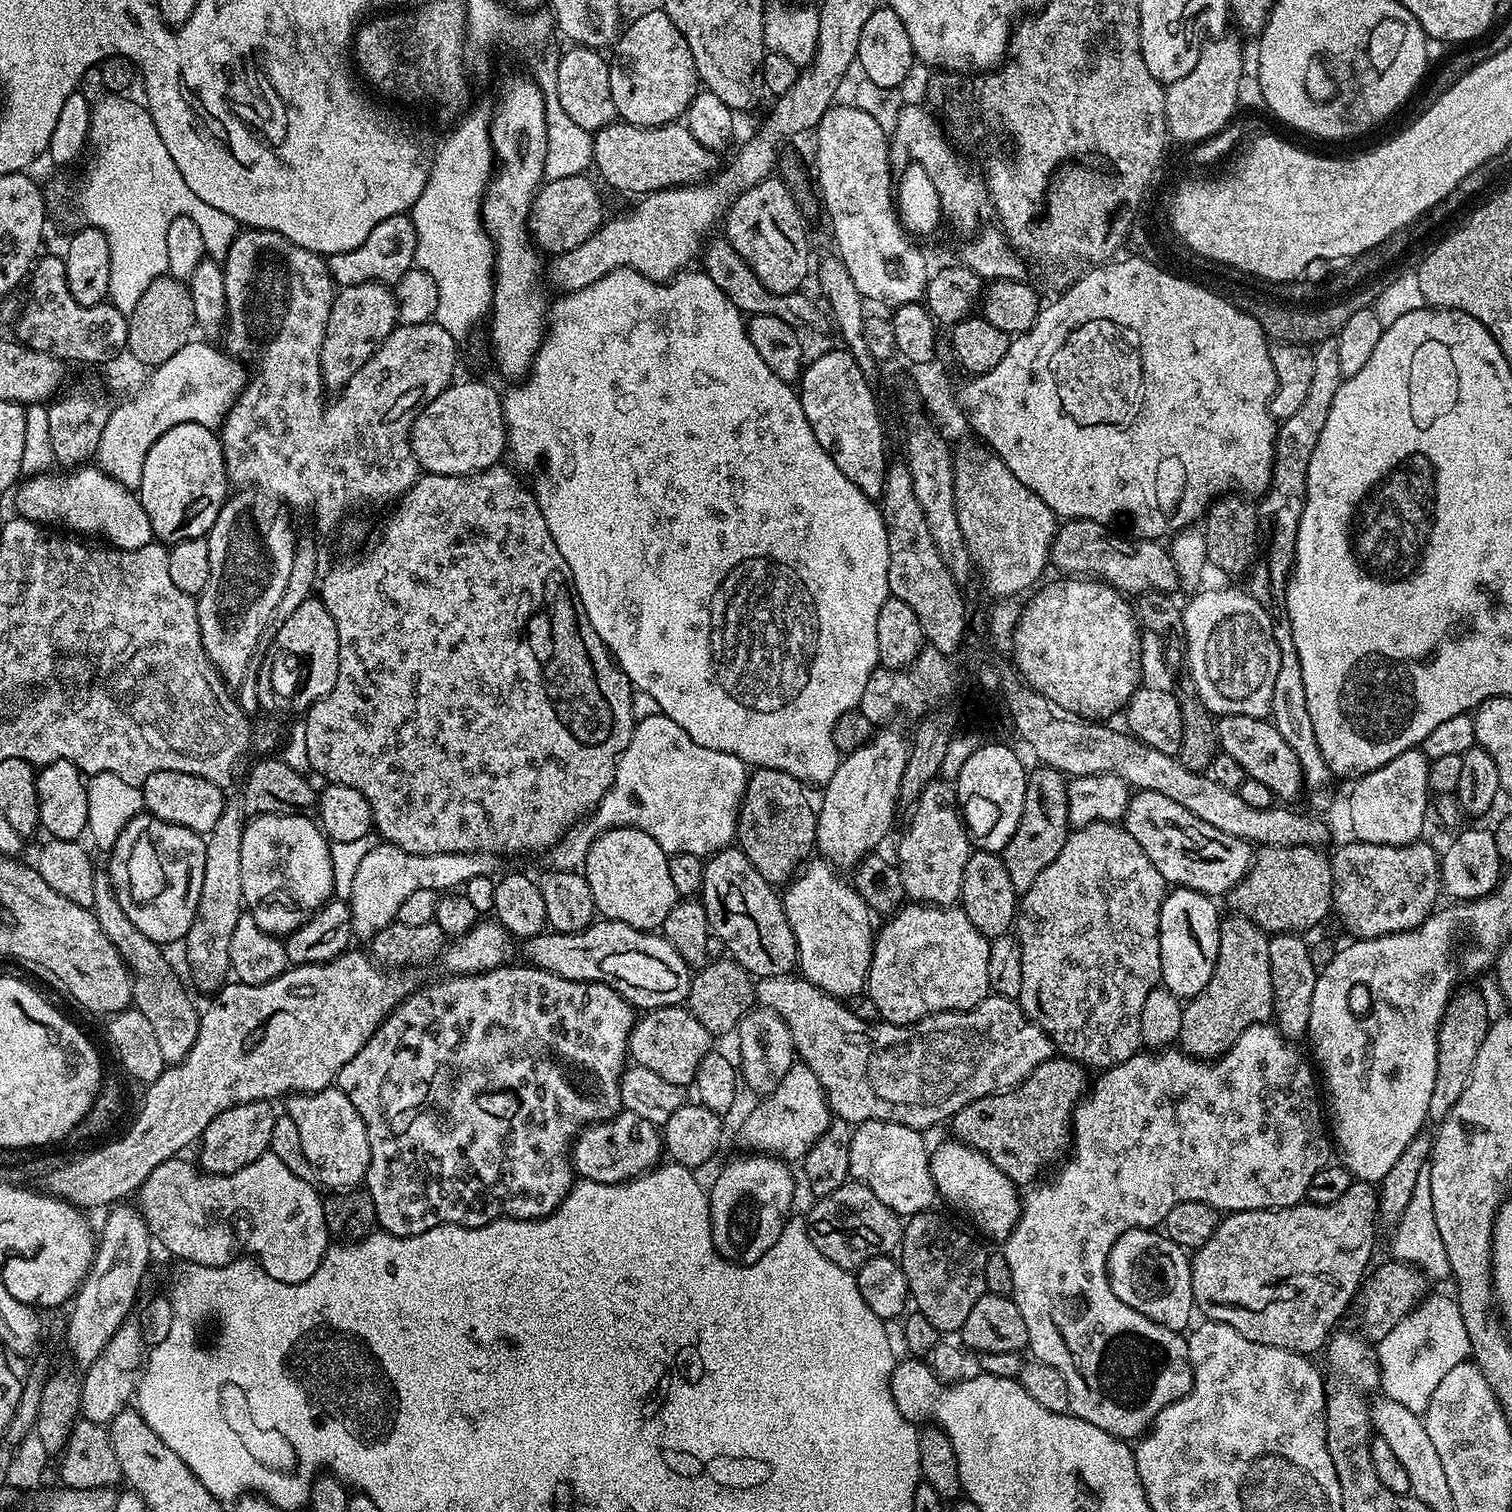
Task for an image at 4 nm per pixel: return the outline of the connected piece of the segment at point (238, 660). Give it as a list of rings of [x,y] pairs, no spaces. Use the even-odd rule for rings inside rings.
[[[229,495],[206,537],[210,546],[210,579],[196,600],[200,641],[208,661],[229,686],[239,686],[245,677],[247,662],[257,652],[261,631],[270,622],[274,606],[282,601],[294,561],[298,536],[292,533],[292,524],[287,516],[289,513],[279,503],[268,503],[272,504],[248,505],[246,497]]]

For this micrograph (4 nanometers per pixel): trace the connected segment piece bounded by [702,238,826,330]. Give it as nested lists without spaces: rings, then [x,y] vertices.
[[[727,238],[709,239],[702,249],[703,260],[702,270],[718,285],[718,290],[722,290],[722,294],[726,294],[726,298],[730,298],[730,302],[734,302],[734,306],[738,306],[740,312],[748,316],[770,314],[774,318],[782,318],[782,322],[794,326],[797,330],[823,326],[824,316],[826,320],[825,309],[823,307],[820,309],[807,296],[807,291],[774,294],[770,290],[766,290],[766,286],[762,286],[762,282],[758,282],[758,274],[754,274],[754,270],[750,270],[750,266],[740,257],[738,250],[734,250],[734,246],[730,246]]]

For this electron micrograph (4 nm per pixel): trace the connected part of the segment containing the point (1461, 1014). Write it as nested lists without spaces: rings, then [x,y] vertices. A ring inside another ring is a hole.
[[[1463,988],[1448,1001],[1438,1030],[1438,1070],[1434,1074],[1434,1090],[1430,1093],[1428,1107],[1428,1120],[1432,1122],[1445,1120],[1450,1110],[1454,1110],[1454,1102],[1462,1098],[1462,1090],[1466,1090],[1472,1077],[1474,1058],[1478,1058],[1482,1038],[1488,1033],[1490,1015],[1483,994],[1472,988]]]

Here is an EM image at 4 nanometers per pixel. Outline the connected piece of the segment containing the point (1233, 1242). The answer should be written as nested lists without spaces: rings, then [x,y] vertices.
[[[1353,1182],[1350,1190],[1346,1190],[1346,1194],[1342,1194],[1342,1198],[1338,1198],[1338,1202],[1330,1202],[1326,1205],[1301,1202],[1292,1208],[1263,1208],[1253,1212],[1227,1213],[1217,1223],[1214,1234],[1210,1234],[1206,1243],[1195,1249],[1194,1255],[1191,1257],[1192,1299],[1195,1307],[1199,1311],[1201,1308],[1207,1319],[1217,1320],[1226,1326],[1234,1326],[1234,1330],[1238,1330],[1238,1334],[1242,1334],[1242,1338],[1250,1338],[1250,1342],[1262,1342],[1266,1346],[1278,1346],[1282,1350],[1290,1350],[1301,1354],[1313,1354],[1312,1352],[1316,1351],[1316,1353],[1319,1353],[1327,1345],[1328,1337],[1337,1331],[1339,1324],[1336,1323],[1343,1318],[1344,1311],[1351,1304],[1353,1307],[1354,1301],[1365,1283],[1366,1273],[1373,1263],[1372,1251],[1376,1248],[1376,1224],[1378,1225],[1379,1210],[1380,1202],[1377,1189],[1368,1182]]]

